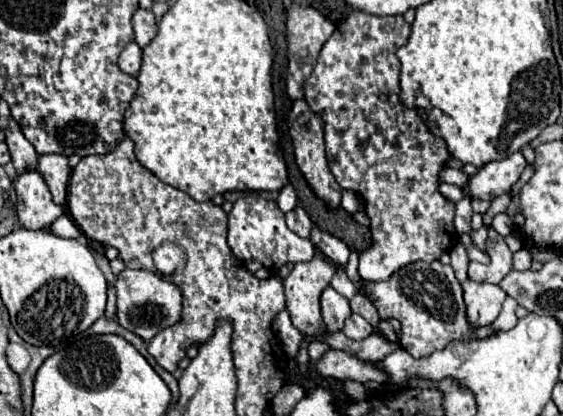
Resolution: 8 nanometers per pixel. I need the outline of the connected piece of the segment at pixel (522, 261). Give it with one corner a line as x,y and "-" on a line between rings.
525,248
515,252
513,254
513,269
517,271
525,271
529,269
532,263
532,256

